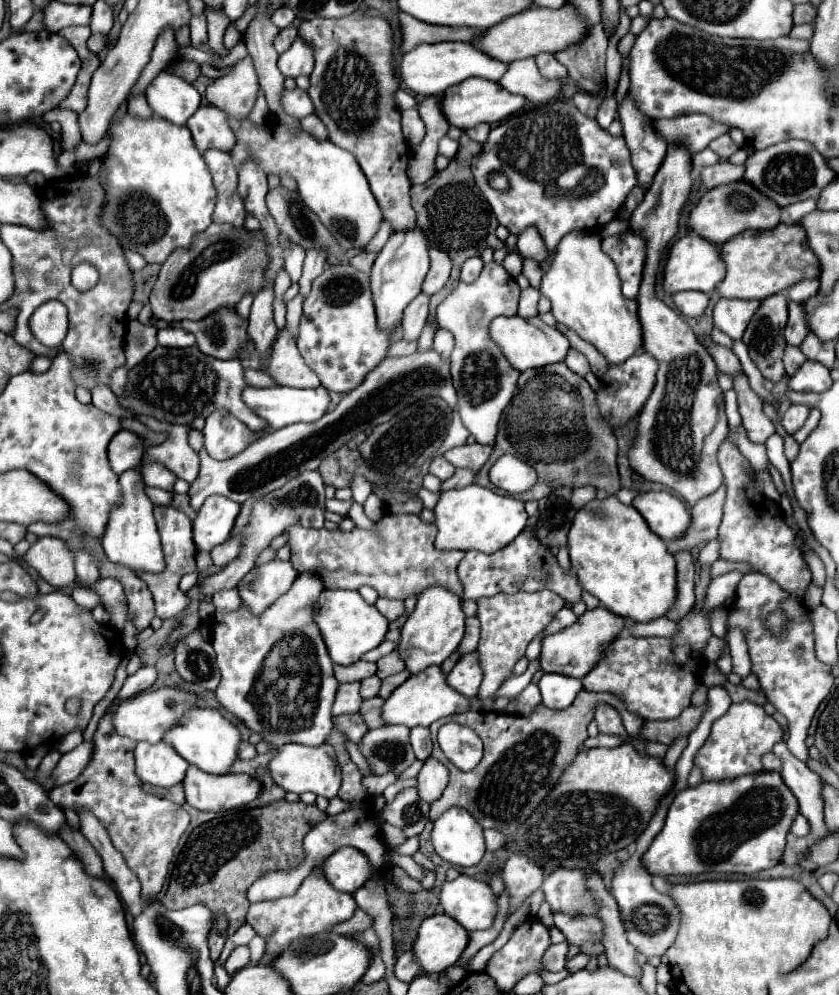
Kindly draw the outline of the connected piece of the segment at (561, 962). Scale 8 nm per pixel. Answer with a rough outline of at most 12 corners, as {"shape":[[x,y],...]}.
{"shape":[[567,941],[551,945],[543,955],[547,971],[561,971],[567,961]]}

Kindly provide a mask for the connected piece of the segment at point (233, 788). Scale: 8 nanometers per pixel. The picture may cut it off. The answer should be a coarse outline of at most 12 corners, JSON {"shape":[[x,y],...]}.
{"shape":[[189,765],[183,789],[199,811],[251,803],[261,783]]}

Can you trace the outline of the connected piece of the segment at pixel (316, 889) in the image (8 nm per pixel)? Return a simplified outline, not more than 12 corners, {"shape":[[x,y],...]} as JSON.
{"shape":[[313,871],[293,897],[251,903],[275,959],[299,937],[349,919],[357,903]]}

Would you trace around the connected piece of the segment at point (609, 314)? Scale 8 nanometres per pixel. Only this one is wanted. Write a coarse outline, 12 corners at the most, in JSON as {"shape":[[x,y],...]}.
{"shape":[[573,231],[539,291],[609,365],[641,351],[597,233]]}

